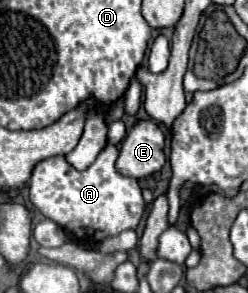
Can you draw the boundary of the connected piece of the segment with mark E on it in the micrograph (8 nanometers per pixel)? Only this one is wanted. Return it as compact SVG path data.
M154 120L138 122L124 138L116 160L122 176L146 178L166 164L166 136Z

